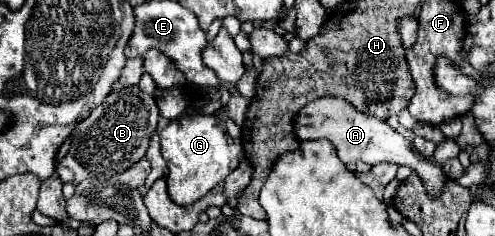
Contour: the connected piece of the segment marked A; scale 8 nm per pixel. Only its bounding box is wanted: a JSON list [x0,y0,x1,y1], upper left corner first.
[294,97,444,195]

